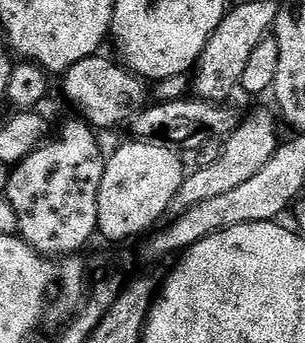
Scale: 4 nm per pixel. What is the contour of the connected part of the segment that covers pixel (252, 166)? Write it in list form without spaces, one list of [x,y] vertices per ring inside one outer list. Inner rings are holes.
[[[255,112],[248,120],[244,119],[239,127],[227,137],[223,144],[223,153],[217,162],[204,168],[196,167],[195,173],[188,175],[184,179],[181,190],[177,190],[175,203],[173,205],[176,213],[184,212],[187,208],[197,206],[199,202],[206,202],[209,198],[217,198],[220,194],[225,194],[228,190],[234,190],[236,186],[249,182],[257,170],[271,158],[281,145],[279,132],[275,129],[275,120],[267,112]]]

